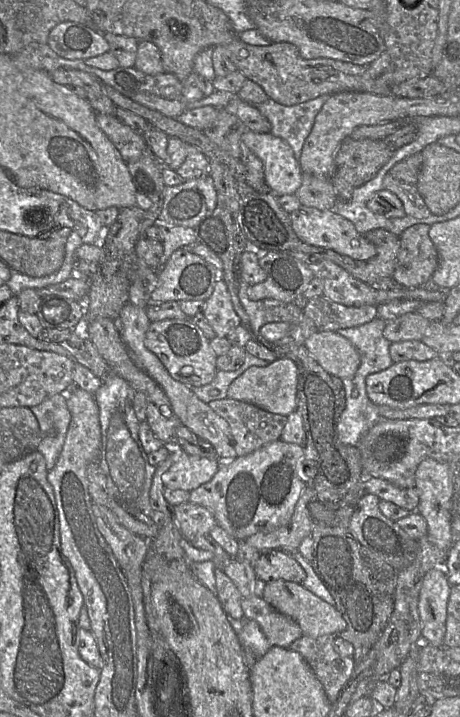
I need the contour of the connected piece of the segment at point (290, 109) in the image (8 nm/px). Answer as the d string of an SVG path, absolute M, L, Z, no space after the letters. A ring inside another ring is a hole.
M324 94L291 106L279 104L268 98L254 106L270 122L270 133L285 140L299 160L304 141L312 130L316 115L330 96L330 94Z

